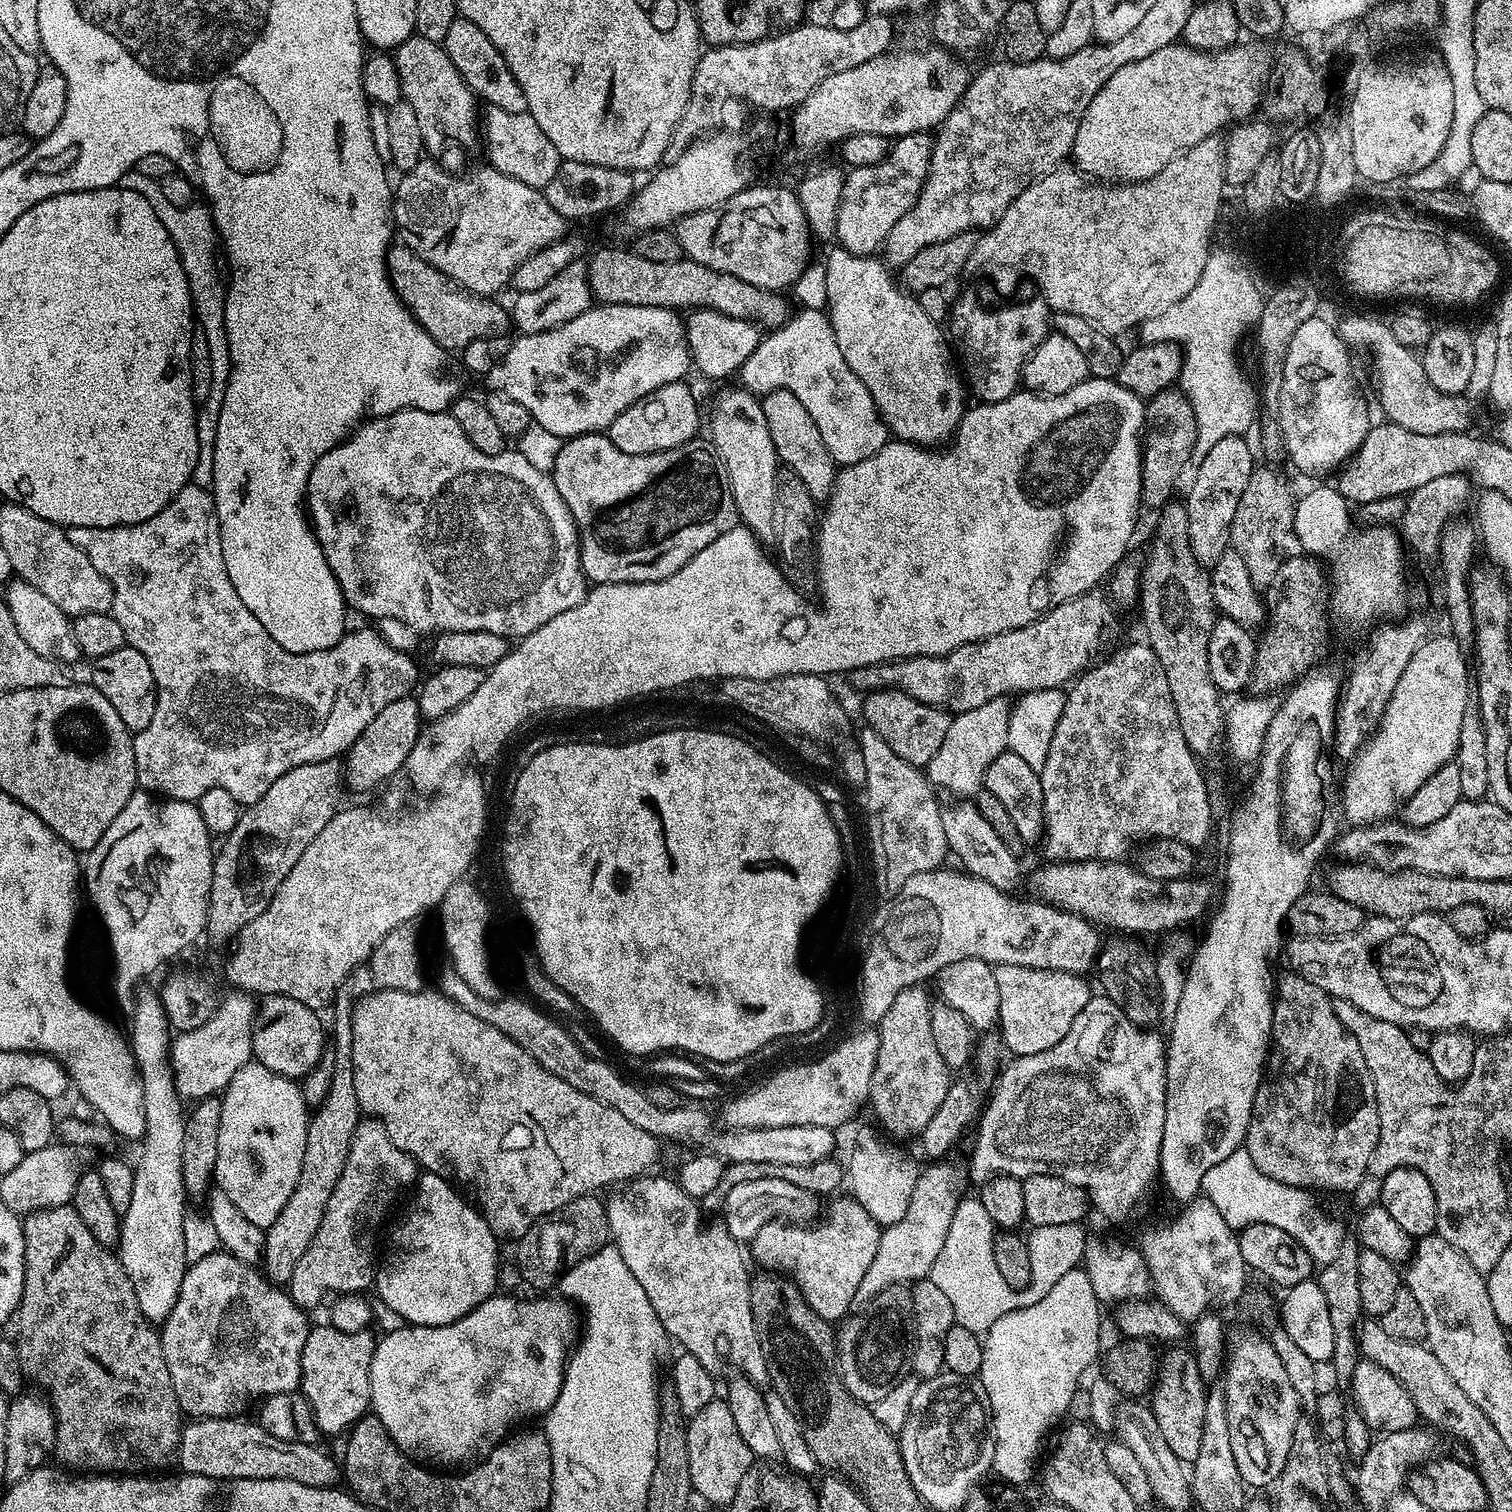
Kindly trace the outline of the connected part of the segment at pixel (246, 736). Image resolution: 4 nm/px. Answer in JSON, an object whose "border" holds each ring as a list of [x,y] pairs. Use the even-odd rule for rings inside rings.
{"border":[[[189,482],[161,512],[141,524],[123,524],[117,528],[78,526],[67,529],[67,534],[70,542],[89,556],[98,574],[107,579],[113,588],[114,615],[125,632],[127,647],[138,650],[142,658],[150,662],[150,670],[154,674],[156,683],[154,718],[150,718],[150,726],[146,726],[146,730],[137,732],[132,737],[137,785],[153,794],[159,794],[169,800],[196,802],[202,794],[206,794],[206,790],[221,788],[230,790],[230,794],[234,794],[234,798],[242,806],[258,802],[258,798],[262,798],[262,794],[266,794],[266,790],[270,790],[270,786],[278,782],[278,778],[282,778],[286,770],[294,770],[294,766],[310,762],[331,760],[347,753],[352,743],[362,734],[362,730],[366,730],[366,726],[370,726],[370,722],[374,722],[374,718],[378,718],[378,714],[382,714],[382,710],[386,710],[390,702],[398,702],[403,696],[409,695],[421,679],[415,662],[408,657],[409,653],[392,649],[371,627],[364,628],[361,632],[349,631],[338,643],[326,650],[314,650],[306,654],[282,650],[282,646],[278,646],[278,642],[274,642],[274,638],[266,634],[266,626],[262,626],[262,622],[258,622],[258,618],[254,618],[254,614],[246,610],[242,598],[238,598],[238,590],[234,590],[234,582],[230,582],[230,574],[226,574],[226,562],[222,558],[216,503],[211,491],[200,488],[197,484]]]}

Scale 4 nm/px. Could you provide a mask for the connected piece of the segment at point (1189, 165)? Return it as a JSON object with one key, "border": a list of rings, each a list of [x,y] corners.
{"border":[[[1219,135],[1207,136],[1202,142],[1189,148],[1187,152],[1175,156],[1162,171],[1151,176],[1149,180],[1120,182],[1115,186],[1109,186],[1104,182],[1089,182],[1075,167],[1068,172],[1060,172],[1060,176],[1051,176],[1047,172],[1048,180],[1044,178],[1044,184],[1036,180],[1025,192],[1018,194],[1018,198],[1008,207],[1006,214],[1002,214],[1000,221],[993,224],[977,239],[974,254],[970,254],[967,271],[973,272],[976,276],[989,276],[996,283],[996,288],[1000,292],[1010,291],[1016,284],[1016,272],[1021,272],[1022,275],[1029,276],[1041,288],[1037,289],[1042,293],[1053,313],[1078,314],[1109,334],[1124,331],[1127,328],[1136,328],[1146,318],[1150,318],[1154,314],[1166,310],[1166,306],[1174,306],[1174,302],[1186,298],[1186,294],[1190,294],[1190,290],[1194,290],[1198,278],[1202,278],[1202,270],[1206,270],[1206,258],[1213,244],[1214,233],[1218,228],[1216,219],[1220,216],[1220,203],[1223,202],[1224,191],[1226,191],[1224,182],[1226,148],[1222,140],[1220,144],[1220,139]]]}

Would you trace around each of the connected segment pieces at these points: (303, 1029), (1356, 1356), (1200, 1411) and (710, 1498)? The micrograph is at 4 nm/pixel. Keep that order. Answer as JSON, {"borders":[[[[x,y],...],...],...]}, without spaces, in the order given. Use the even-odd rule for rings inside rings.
{"borders":[[[[265,996],[259,1001],[256,1010],[256,1020],[252,1023],[252,1055],[254,1057],[255,1063],[266,1066],[270,1070],[274,1070],[280,1076],[286,1076],[289,1078],[303,1078],[307,1072],[310,1071],[320,1060],[320,1056],[324,1053],[326,1047],[326,1041],[324,1041],[324,1032],[326,1036],[326,1028],[320,1025],[320,1020],[318,1017],[317,1009],[307,1008],[302,1006],[302,1002],[298,1002],[294,998],[286,998],[285,996]]],[[[1345,1238],[1342,1250],[1338,1250],[1338,1258],[1323,1265],[1318,1272],[1318,1283],[1326,1298],[1326,1306],[1330,1306],[1330,1322],[1334,1326],[1334,1354],[1330,1367],[1336,1371],[1337,1378],[1344,1382],[1351,1381],[1354,1366],[1358,1366],[1362,1359],[1358,1339],[1358,1325],[1362,1320],[1362,1297],[1358,1294],[1358,1258],[1361,1251],[1361,1245],[1355,1239]]],[[[1184,1346],[1169,1347],[1172,1349],[1162,1356],[1154,1387],[1150,1392],[1150,1407],[1162,1438],[1166,1438],[1166,1446],[1170,1446],[1170,1450],[1174,1450],[1174,1454],[1179,1460],[1183,1460],[1185,1465],[1191,1466],[1201,1449],[1207,1391],[1202,1374],[1198,1374],[1198,1362],[1187,1347],[1180,1347]]],[[[717,1398],[706,1402],[698,1414],[688,1420],[686,1446],[690,1450],[690,1482],[692,1491],[708,1504],[731,1504],[734,1497],[741,1495],[744,1479],[754,1465],[754,1457],[750,1446],[742,1442],[742,1434],[738,1434],[738,1426],[734,1422],[734,1414],[730,1414],[727,1399]]]]}

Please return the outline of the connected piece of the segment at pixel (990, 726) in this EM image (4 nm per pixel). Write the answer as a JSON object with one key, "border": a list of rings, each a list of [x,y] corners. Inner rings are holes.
{"border":[[[1007,699],[991,700],[974,710],[958,712],[952,716],[950,730],[946,730],[946,742],[942,750],[926,765],[928,780],[937,788],[948,790],[958,798],[970,798],[983,789],[985,772],[1005,752],[1008,746],[1008,713],[1010,704]]]}

